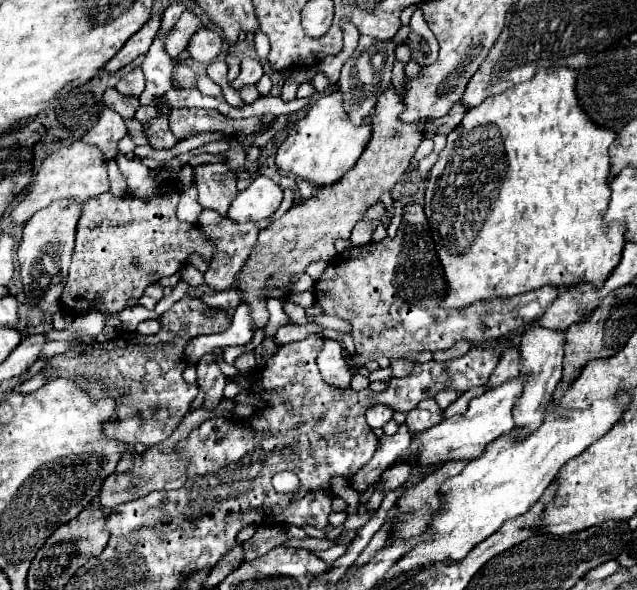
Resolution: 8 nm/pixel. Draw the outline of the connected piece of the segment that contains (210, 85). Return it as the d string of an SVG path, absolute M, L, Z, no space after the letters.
M199 74L197 76L197 80L195 80L195 86L197 86L197 90L201 92L201 94L207 94L207 96L215 96L215 98L223 98L223 94L221 94L221 88L209 78L209 76L205 76L205 74Z

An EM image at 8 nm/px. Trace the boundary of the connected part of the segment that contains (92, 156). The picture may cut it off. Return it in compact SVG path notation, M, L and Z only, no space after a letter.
M77 140L55 154L47 156L47 160L41 164L35 182L27 188L27 196L13 208L11 212L11 224L23 226L37 210L49 206L55 200L67 198L75 202L85 202L89 198L95 198L103 192L109 190L109 180L107 180L107 166L103 158L99 158L99 150L95 146L85 146L85 142Z

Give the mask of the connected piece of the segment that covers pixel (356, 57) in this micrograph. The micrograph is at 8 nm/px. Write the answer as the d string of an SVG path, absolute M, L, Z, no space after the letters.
M361 36L357 50L345 62L337 90L343 94L343 108L355 126L363 124L363 120L371 116L379 96L387 88L391 88L391 70L393 70L393 62L395 62L395 48L397 48L397 44L393 40L375 40L375 38Z

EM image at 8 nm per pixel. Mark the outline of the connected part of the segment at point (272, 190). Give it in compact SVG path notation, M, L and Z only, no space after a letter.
M257 176L247 190L239 192L227 210L227 218L235 224L259 222L273 216L283 200L283 190L267 176Z

